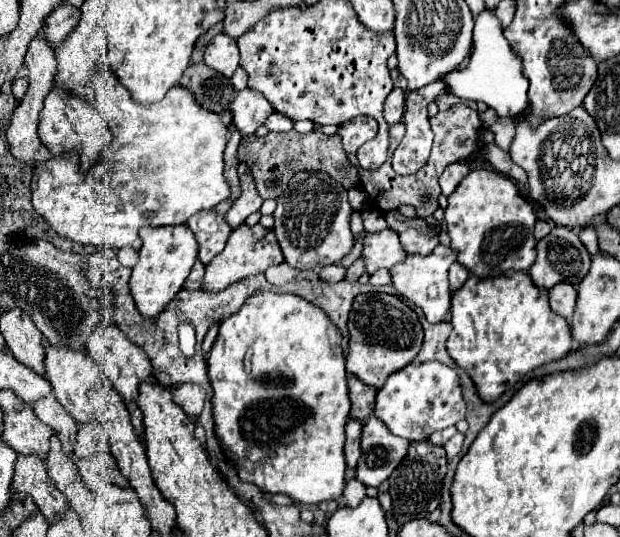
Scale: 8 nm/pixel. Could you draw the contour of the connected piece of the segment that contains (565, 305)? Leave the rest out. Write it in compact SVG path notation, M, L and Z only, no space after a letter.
M560 282L548 292L548 298L550 298L550 308L570 322L576 304L576 288L568 282Z

